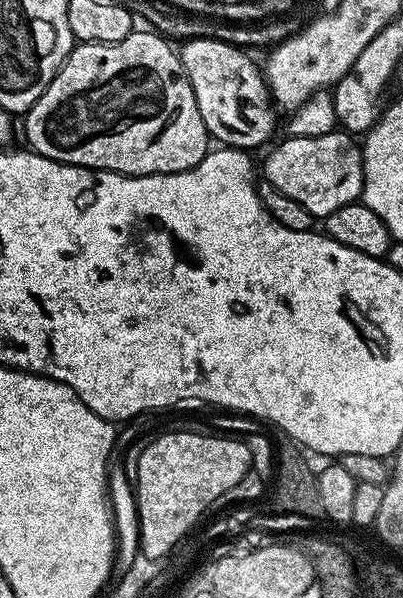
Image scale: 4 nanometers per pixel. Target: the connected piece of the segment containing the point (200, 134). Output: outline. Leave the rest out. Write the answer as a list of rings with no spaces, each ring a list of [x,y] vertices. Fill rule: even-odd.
[[[147,28],[136,29],[129,36],[125,36],[125,40],[121,40],[117,44],[78,43],[72,49],[70,56],[64,60],[63,67],[59,69],[57,76],[53,76],[49,88],[45,88],[45,92],[41,92],[41,96],[27,111],[25,121],[27,121],[26,145],[35,153],[70,166],[84,166],[90,170],[112,170],[128,176],[180,174],[182,170],[192,170],[209,153],[209,145],[207,146],[209,135],[205,128],[205,120],[201,120],[201,112],[197,108],[197,96],[189,84],[189,76],[185,76],[185,68],[181,64],[176,47],[162,34],[154,33]]]

